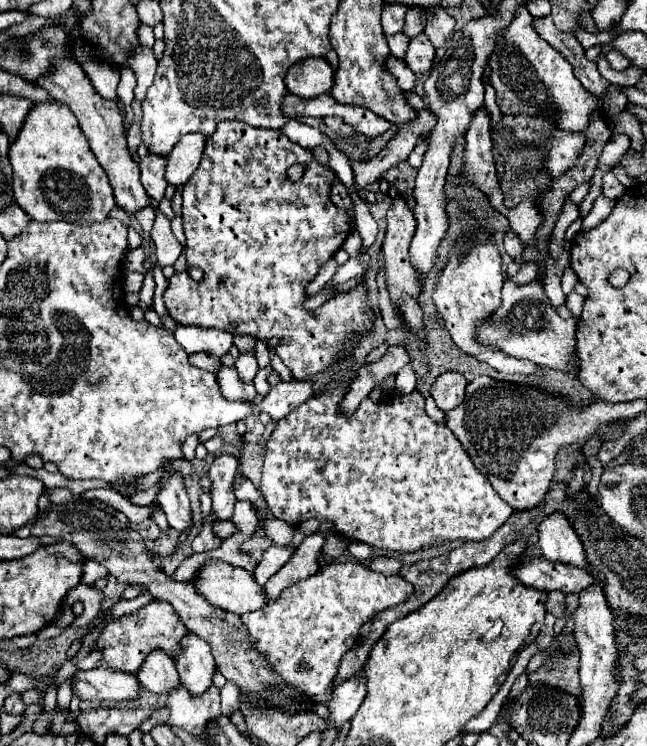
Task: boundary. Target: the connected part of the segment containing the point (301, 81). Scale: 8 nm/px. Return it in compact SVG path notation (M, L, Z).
M304 58L288 70L284 82L288 82L288 90L296 96L318 96L330 92L334 84L334 68L326 58Z

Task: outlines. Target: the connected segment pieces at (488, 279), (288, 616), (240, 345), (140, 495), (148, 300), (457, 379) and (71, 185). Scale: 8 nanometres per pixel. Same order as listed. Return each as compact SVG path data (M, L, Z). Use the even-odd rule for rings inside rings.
M474 226L474 230L466 230L454 240L452 250L448 252L448 262L446 262L444 270L440 272L440 276L436 278L436 284L432 290L432 300L434 300L434 306L438 308L438 314L442 316L444 324L452 336L452 340L464 352L468 352L470 356L476 356L480 362L486 362L500 372L532 374L538 370L538 366L532 364L530 360L518 360L518 358L504 356L502 352L498 352L498 348L482 346L474 340L476 326L500 306L502 284L504 284L502 258L498 254L494 234L488 232L486 228Z
M344 560L322 566L316 574L286 588L278 600L242 616L252 648L288 686L322 700L330 700L330 686L338 664L360 640L360 628L378 612L406 602L414 586L400 574L386 576L360 562Z
M236 334L234 336L234 346L242 352L242 354L254 354L256 352L256 340L252 338L252 336L240 336L240 334Z
M152 486L146 492L137 492L130 499L130 502L139 506L148 506L156 500L156 486Z
M148 272L146 278L144 278L144 286L140 290L140 300L148 306L152 306L152 298L154 298L154 288L156 288L156 282L154 282L154 276Z
M446 372L432 384L432 398L442 412L450 412L464 402L466 380L458 372Z
M38 102L30 110L8 152L14 168L12 190L20 208L38 222L68 220L86 224L106 220L114 208L112 186L70 108L60 102Z

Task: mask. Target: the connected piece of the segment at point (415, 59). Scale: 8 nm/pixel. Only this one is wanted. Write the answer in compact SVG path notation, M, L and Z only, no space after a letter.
M420 34L410 40L404 60L414 74L428 74L430 72L432 62L434 62L434 46L426 38L426 34Z

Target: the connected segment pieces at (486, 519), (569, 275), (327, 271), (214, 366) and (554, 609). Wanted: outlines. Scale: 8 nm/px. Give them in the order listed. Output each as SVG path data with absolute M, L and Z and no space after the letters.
M328 384L322 394L304 402L296 410L296 416L290 414L278 420L276 430L270 434L260 490L274 518L292 526L310 518L318 518L320 522L330 520L348 540L366 542L390 552L416 552L456 538L478 542L492 536L508 520L514 508L476 470L456 436L424 412L420 392L404 398L392 396L380 404L368 398L352 416L340 416L338 402L346 390L348 384Z
M571 267L566 268L564 270L564 273L562 276L562 282L561 282L561 286L564 294L567 295L568 293L571 292L576 280L578 281L578 278L575 272L572 270L572 268Z
M332 258L328 264L324 264L324 266L320 268L318 276L316 276L308 286L306 286L306 294L308 294L308 296L312 296L312 294L316 294L322 286L326 286L326 284L334 278L336 268L338 268L338 264L336 264L336 260L334 260L334 258Z
M200 352L200 354L192 354L190 356L190 364L194 364L194 366L198 366L198 368L202 368L202 370L210 370L210 372L218 372L218 368L222 366L222 362L218 360L218 358L214 358L214 356L208 356L208 354L204 354L204 352Z
M554 590L548 592L548 600L546 600L546 610L552 612L554 616L562 616L564 614L564 594Z

